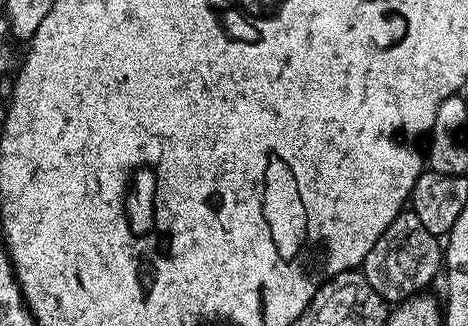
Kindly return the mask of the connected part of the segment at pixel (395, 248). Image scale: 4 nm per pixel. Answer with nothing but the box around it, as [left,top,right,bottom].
[363,209,443,305]

